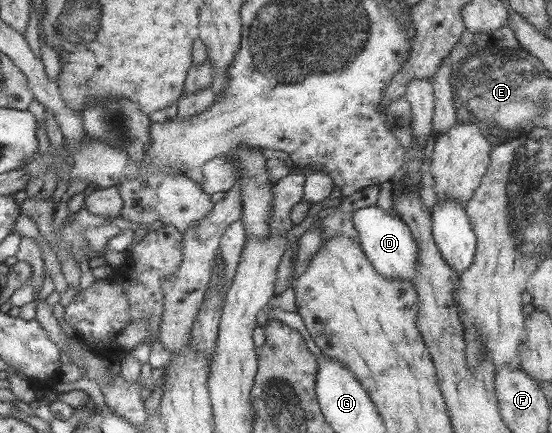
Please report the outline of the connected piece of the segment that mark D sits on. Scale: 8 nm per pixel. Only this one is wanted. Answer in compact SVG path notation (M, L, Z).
M377 205L358 209L353 215L352 222L355 223L356 230L360 233L359 245L366 254L368 262L384 279L408 281L410 285L414 286L419 247L416 246L415 237L411 233L410 227L399 216L390 215Z

